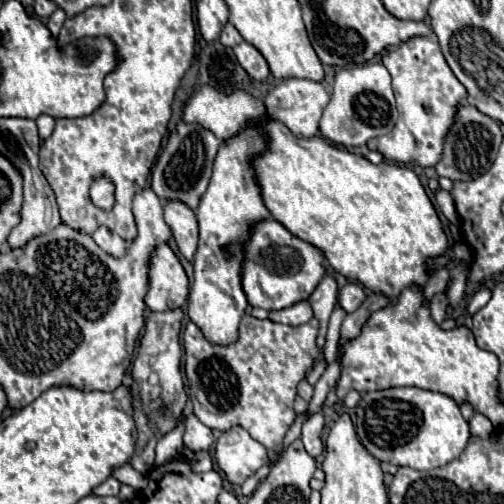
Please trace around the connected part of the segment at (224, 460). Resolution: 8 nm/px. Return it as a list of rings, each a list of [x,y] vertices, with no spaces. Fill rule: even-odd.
[[[229,428],[215,442],[215,460],[231,484],[241,486],[265,462],[267,450],[243,428]]]

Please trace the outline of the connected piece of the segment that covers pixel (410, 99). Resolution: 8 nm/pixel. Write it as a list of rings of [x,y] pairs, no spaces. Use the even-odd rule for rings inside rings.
[[[427,36],[409,38],[401,46],[387,50],[383,54],[383,66],[393,78],[399,122],[391,130],[391,136],[385,134],[369,140],[369,150],[381,152],[383,158],[391,162],[435,168],[435,164],[441,160],[445,138],[455,122],[457,108],[467,100],[465,86],[453,76],[449,64],[445,64],[437,40]]]

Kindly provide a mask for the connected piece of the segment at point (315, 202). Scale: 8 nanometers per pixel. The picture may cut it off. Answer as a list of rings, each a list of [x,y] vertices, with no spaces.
[[[267,120],[265,136],[269,148],[265,154],[255,158],[253,164],[265,206],[275,220],[279,220],[297,238],[319,248],[335,272],[347,280],[361,282],[375,294],[397,300],[403,288],[425,288],[433,274],[427,268],[427,260],[443,256],[449,244],[441,220],[413,170],[387,162],[375,166],[363,156],[351,154],[347,150],[337,150],[335,146],[327,144],[327,140],[317,136],[295,138],[287,126],[275,120]]]

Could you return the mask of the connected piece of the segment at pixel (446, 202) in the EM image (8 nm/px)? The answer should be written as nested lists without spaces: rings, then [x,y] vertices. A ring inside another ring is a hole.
[[[439,190],[439,192],[435,194],[435,198],[437,198],[437,204],[439,204],[441,212],[447,216],[447,220],[449,220],[451,224],[459,224],[459,214],[457,214],[457,208],[455,208],[455,202],[453,202],[451,194],[445,192],[445,190]]]

